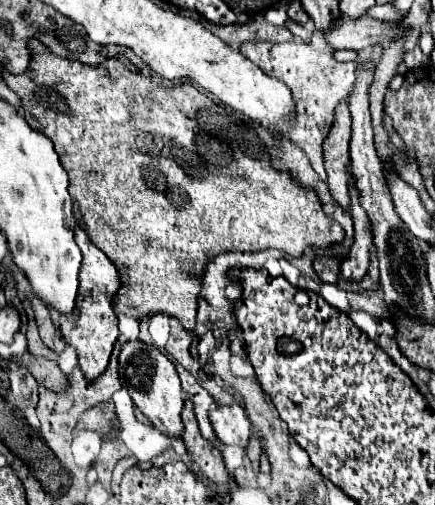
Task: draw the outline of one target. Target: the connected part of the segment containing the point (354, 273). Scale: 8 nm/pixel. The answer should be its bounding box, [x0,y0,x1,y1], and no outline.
[341,182,373,282]

